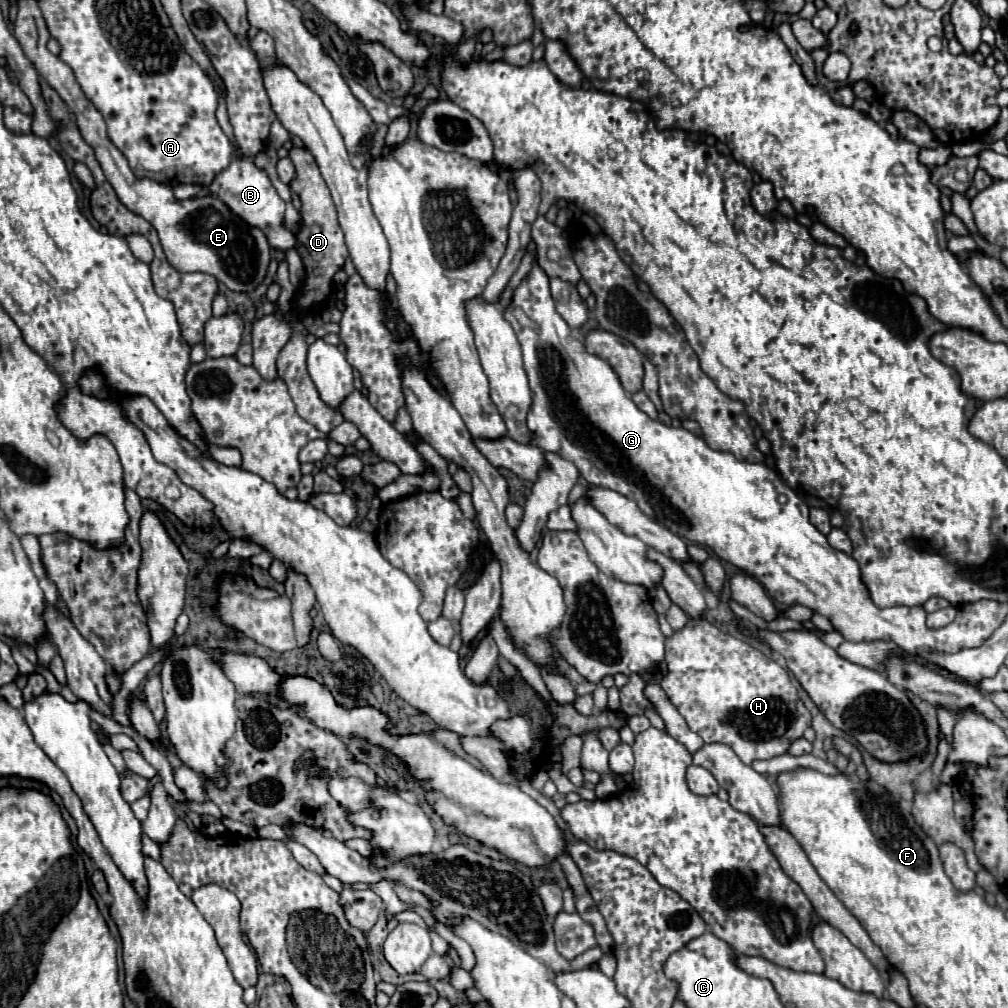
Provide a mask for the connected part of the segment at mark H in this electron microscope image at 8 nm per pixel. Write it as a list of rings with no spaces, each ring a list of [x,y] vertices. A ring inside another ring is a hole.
[[[690,619],[684,629],[674,631],[674,635],[666,639],[664,663],[666,675],[660,679],[660,687],[686,719],[686,725],[698,733],[704,743],[728,745],[746,765],[756,759],[772,759],[786,753],[790,743],[800,739],[804,729],[810,727],[812,715],[800,701],[788,671],[748,643],[718,631],[718,627],[710,625],[706,619]]]

